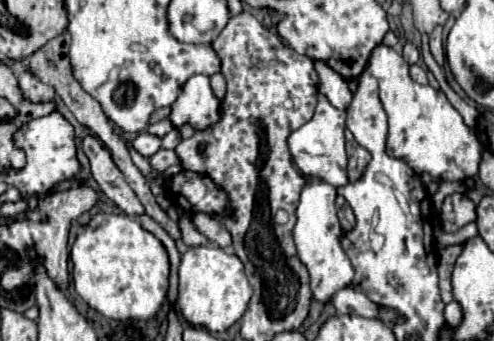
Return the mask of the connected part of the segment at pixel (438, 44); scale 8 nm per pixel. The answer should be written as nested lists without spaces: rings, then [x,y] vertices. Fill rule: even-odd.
[[[442,25],[436,27],[430,33],[430,51],[434,55],[434,59],[438,61],[438,65],[444,65],[444,47],[442,47]]]

